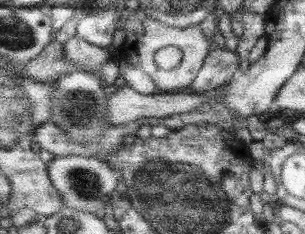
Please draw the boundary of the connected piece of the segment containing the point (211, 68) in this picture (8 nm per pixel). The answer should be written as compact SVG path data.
M211 44L211 58L203 62L203 70L199 70L194 81L188 88L182 90L185 93L201 94L209 89L216 89L227 83L235 71L239 68L239 58L225 49L219 50Z

